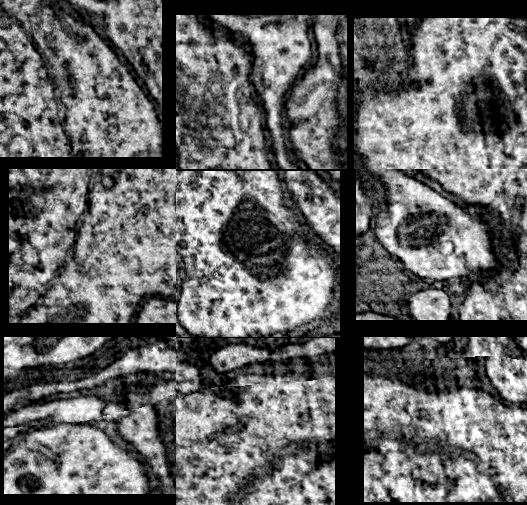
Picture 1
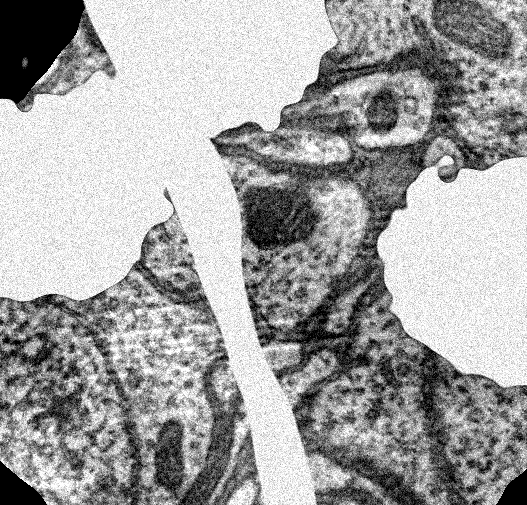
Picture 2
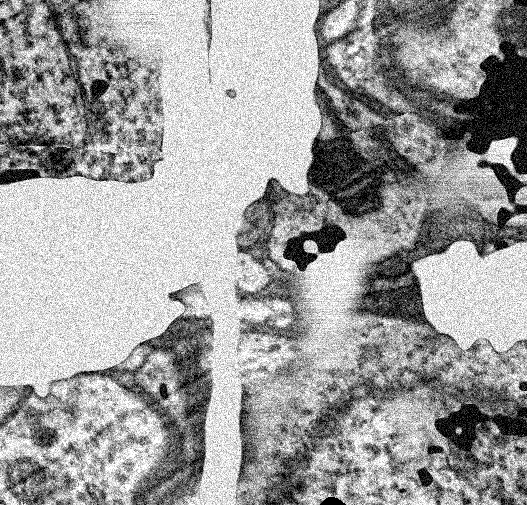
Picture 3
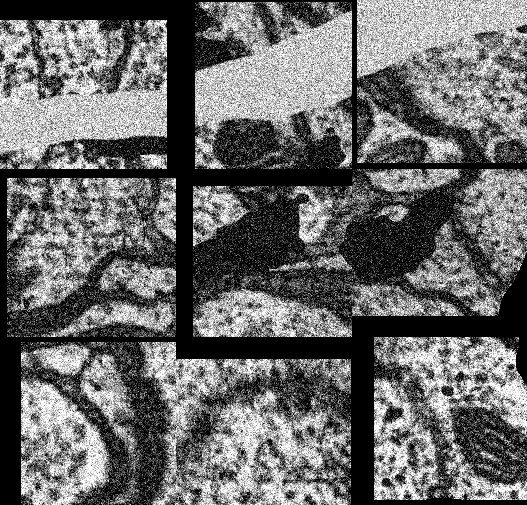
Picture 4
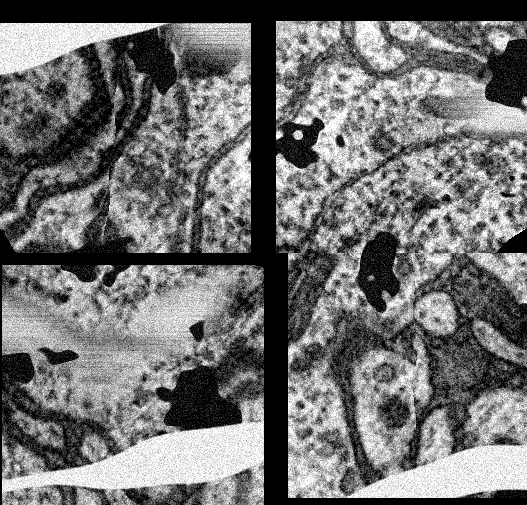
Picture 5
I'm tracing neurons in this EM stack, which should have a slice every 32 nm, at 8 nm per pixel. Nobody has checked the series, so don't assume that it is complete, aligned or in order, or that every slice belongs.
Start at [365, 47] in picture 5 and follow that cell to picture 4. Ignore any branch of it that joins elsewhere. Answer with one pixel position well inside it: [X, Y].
[124, 275]

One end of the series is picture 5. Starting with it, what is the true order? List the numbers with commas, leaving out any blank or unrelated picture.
5, 2, 1, 3, 4

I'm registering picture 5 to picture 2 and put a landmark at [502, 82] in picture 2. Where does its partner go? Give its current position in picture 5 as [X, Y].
[350, 267]

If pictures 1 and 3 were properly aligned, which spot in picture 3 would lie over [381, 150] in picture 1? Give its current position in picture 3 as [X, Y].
[415, 67]

